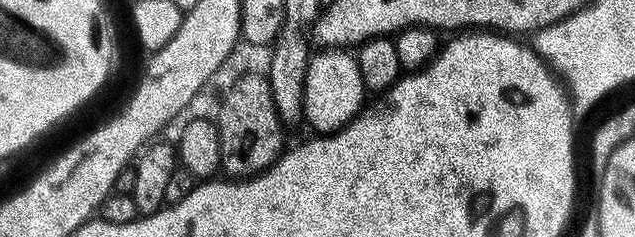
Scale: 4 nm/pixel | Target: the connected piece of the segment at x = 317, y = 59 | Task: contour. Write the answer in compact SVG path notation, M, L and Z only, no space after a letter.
M331 47L326 51L319 51L307 63L305 75L305 95L303 96L303 116L306 124L315 128L319 135L335 133L345 128L349 122L355 120L364 108L365 90L363 76L359 70L359 62L350 52L339 47Z

